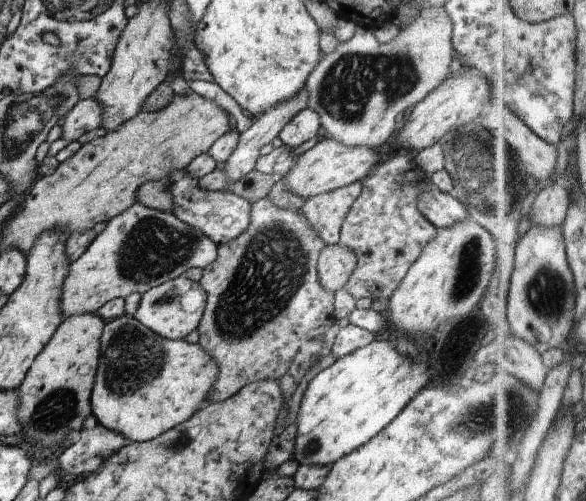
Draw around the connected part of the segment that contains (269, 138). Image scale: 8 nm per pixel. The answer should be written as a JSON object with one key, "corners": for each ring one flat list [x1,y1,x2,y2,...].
{"corners":[[307,83,292,99,273,105,270,111,254,119,252,126,240,134,236,151,227,159,228,163,223,168,232,184,254,169,260,157,260,148,272,143,284,126,304,108,308,108]]}

